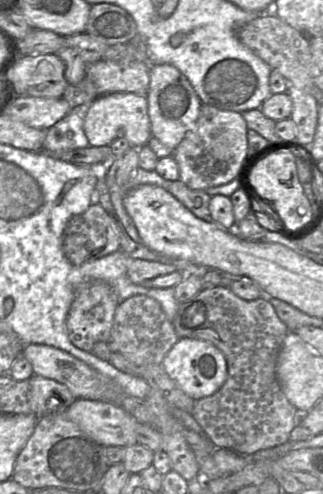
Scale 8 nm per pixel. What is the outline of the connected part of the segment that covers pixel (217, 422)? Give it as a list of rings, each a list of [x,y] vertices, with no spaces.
[[[229,287],[203,289],[192,299],[180,304],[172,320],[179,338],[207,341],[224,354],[228,375],[223,386],[214,394],[196,400],[192,416],[202,432],[217,449],[227,449],[244,456],[272,448],[289,440],[295,427],[296,408],[285,396],[276,375],[276,360],[284,338],[289,332],[273,306],[265,299],[247,301],[236,296]]]

